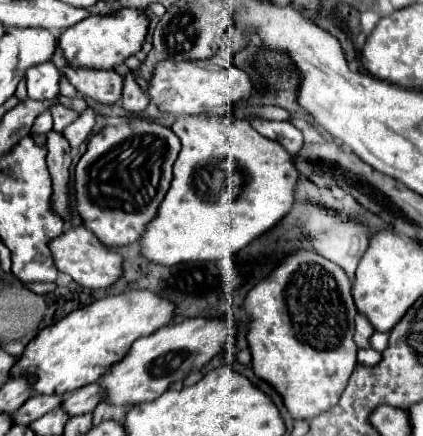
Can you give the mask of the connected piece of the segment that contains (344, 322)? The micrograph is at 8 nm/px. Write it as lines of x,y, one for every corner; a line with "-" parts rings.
296,248
288,252
288,256
284,256
284,260
280,260
280,264
246,294
242,308
250,316
246,340
252,352
252,368
256,376
270,382
282,394
288,412
296,420
310,420
312,416
318,416
338,404
340,394
356,366
358,350
352,340
356,304
346,272
312,250

